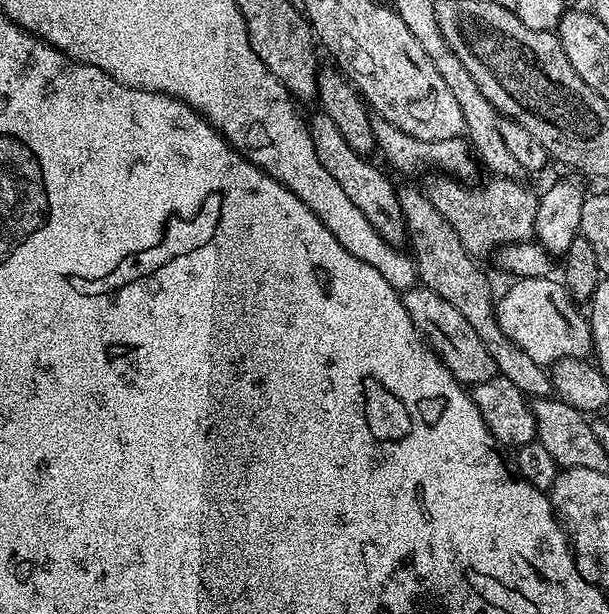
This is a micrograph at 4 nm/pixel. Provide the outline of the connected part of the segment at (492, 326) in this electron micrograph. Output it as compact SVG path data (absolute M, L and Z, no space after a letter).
M403 187L397 190L396 196L402 205L404 224L408 230L406 236L407 246L416 265L419 282L430 288L442 301L450 301L466 321L470 321L472 328L482 337L482 345L490 349L494 357L494 365L499 374L505 375L518 389L528 397L548 397L553 394L552 381L549 372L543 366L530 361L529 355L522 353L518 345L514 345L502 333L496 320L496 305L492 287L484 276L484 271L479 267L477 260L469 255L468 250L458 241L458 233L454 233L454 225L434 209L427 194L416 187Z

